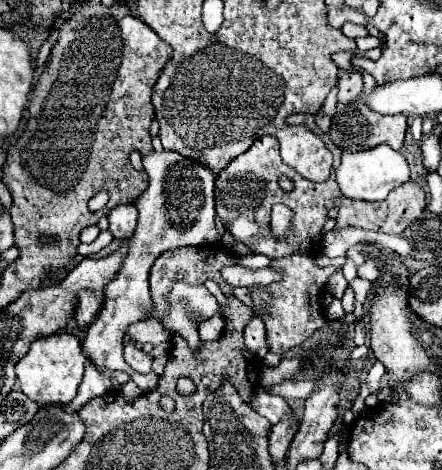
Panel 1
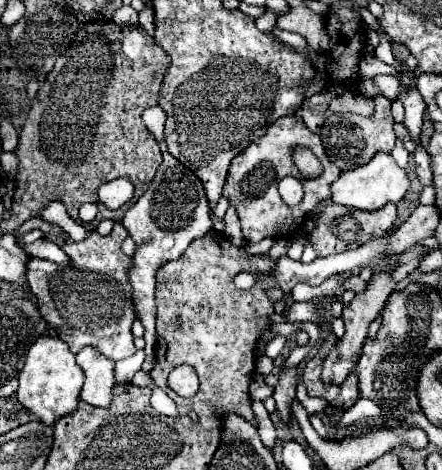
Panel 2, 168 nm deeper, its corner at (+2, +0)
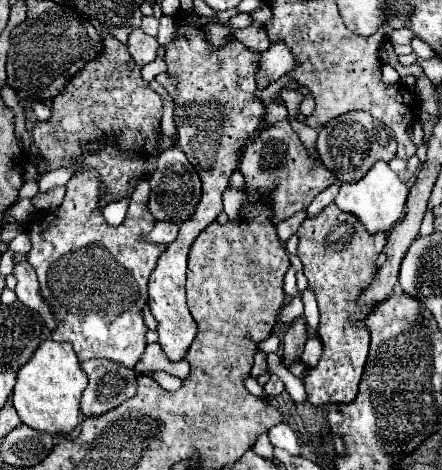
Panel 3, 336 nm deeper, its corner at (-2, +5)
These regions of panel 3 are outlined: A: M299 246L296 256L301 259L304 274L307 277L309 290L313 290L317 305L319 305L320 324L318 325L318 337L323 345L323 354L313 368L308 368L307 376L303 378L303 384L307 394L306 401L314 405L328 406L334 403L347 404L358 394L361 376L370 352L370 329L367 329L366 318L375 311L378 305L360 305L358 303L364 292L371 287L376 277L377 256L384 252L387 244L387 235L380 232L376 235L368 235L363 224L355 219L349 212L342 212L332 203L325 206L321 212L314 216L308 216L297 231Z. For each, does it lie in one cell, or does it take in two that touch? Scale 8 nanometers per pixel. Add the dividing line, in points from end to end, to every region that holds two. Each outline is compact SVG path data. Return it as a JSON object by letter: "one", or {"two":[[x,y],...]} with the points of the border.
{"A":"one"}

